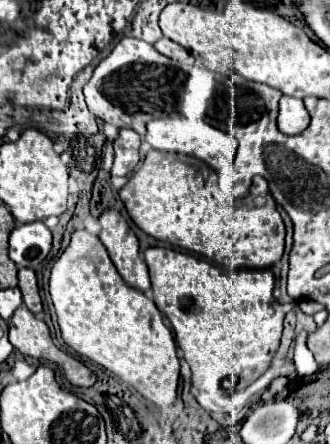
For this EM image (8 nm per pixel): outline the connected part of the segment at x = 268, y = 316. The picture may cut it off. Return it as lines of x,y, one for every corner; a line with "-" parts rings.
148,247
144,251
144,259
150,269
154,303
160,311
164,311
176,333
176,343
184,351
184,357
192,369
192,385
198,391
216,391
226,379
232,381
234,389
240,391
266,373
280,345
282,321
288,311
288,305
280,305
272,295
272,271
222,269
220,265
194,257
192,253
170,247

